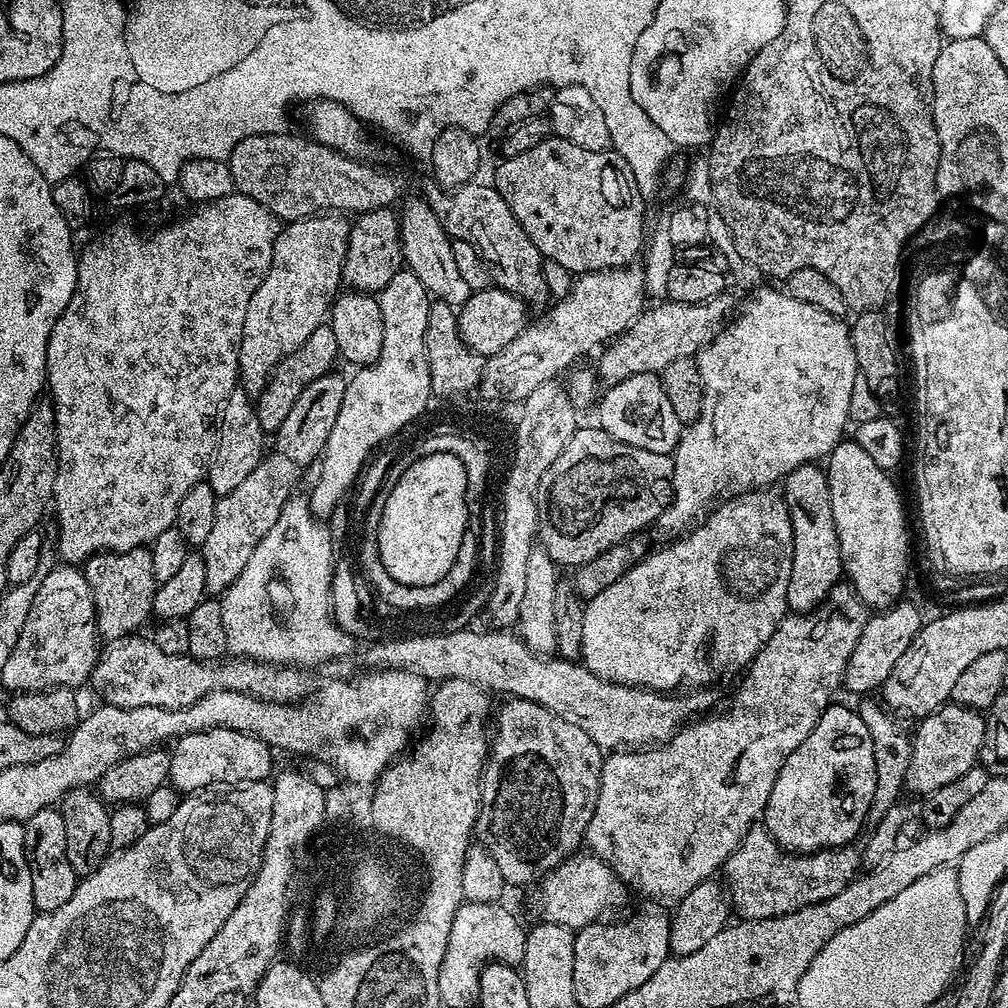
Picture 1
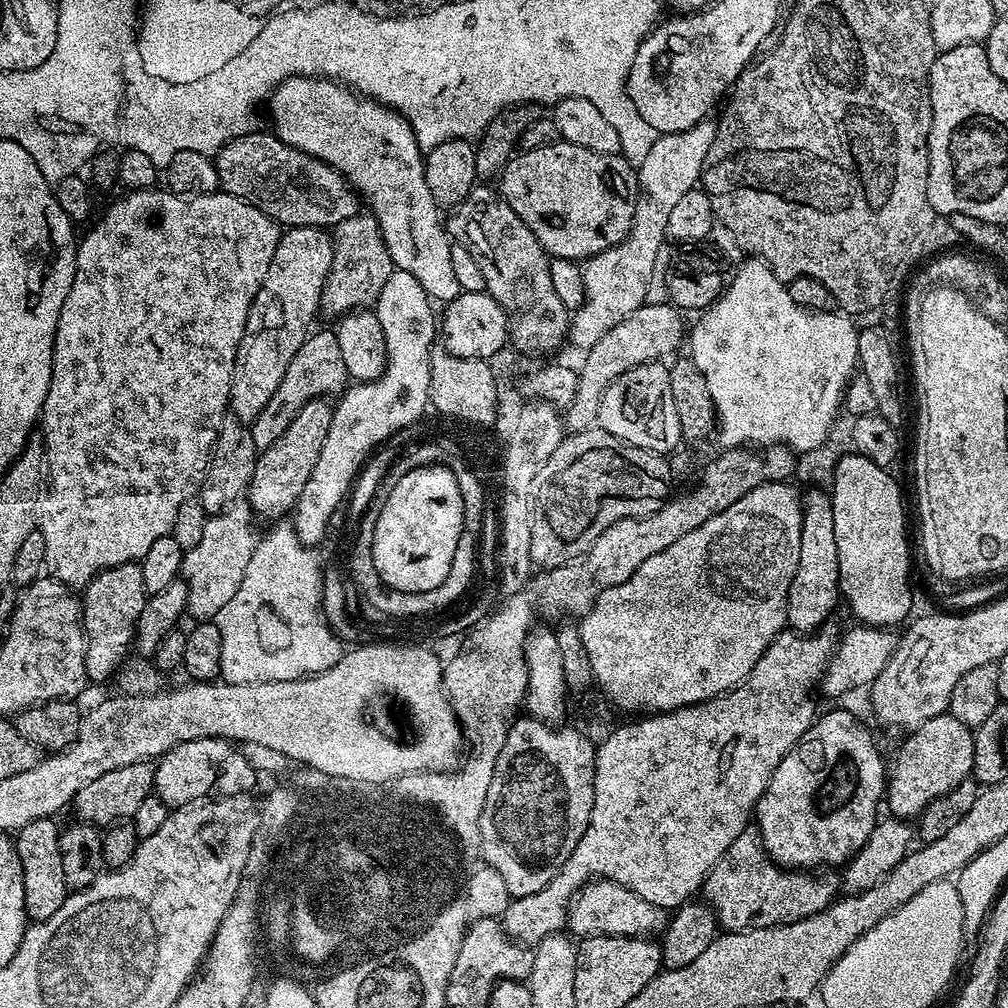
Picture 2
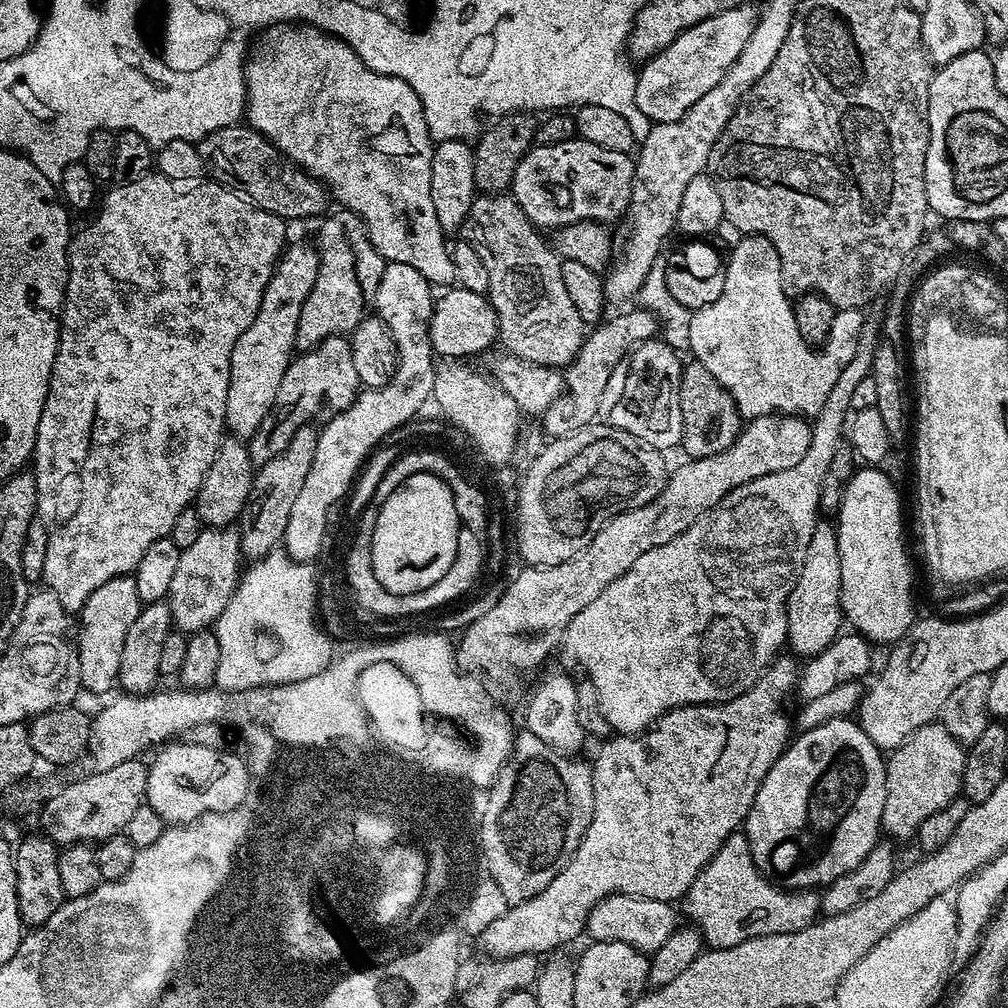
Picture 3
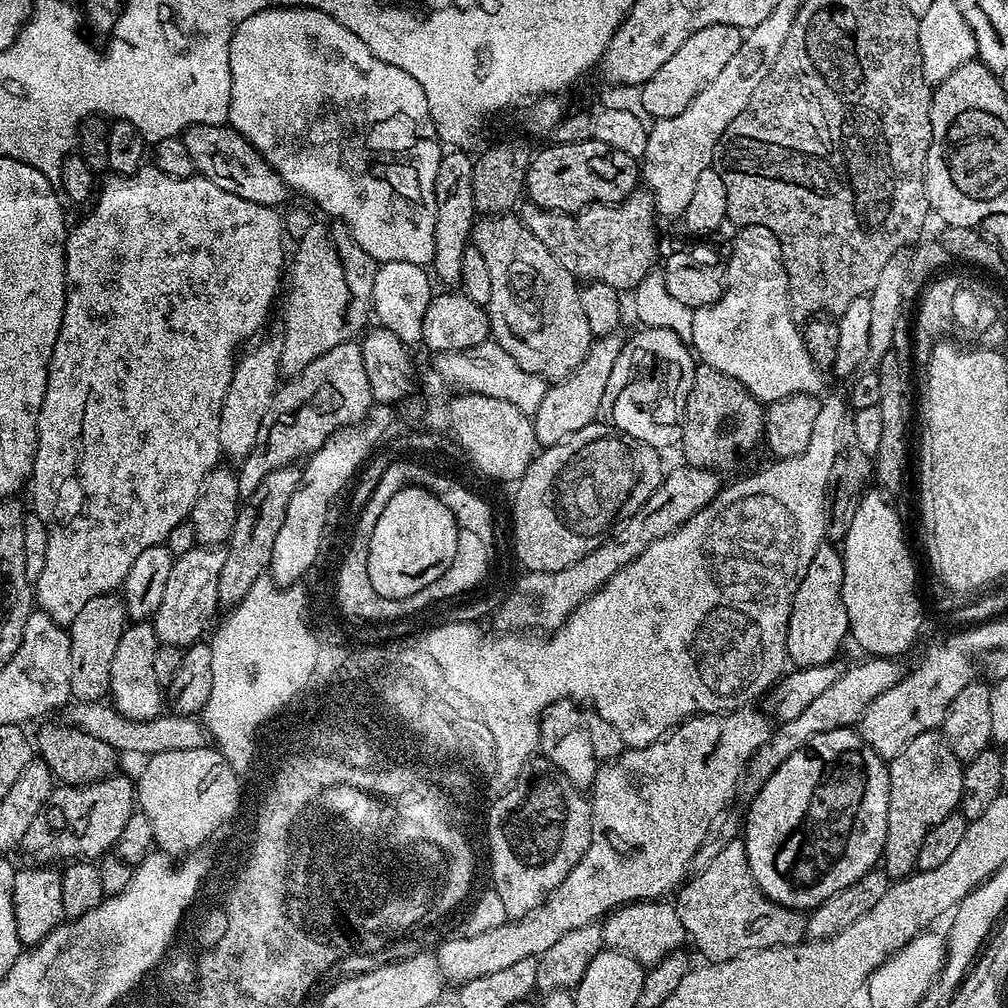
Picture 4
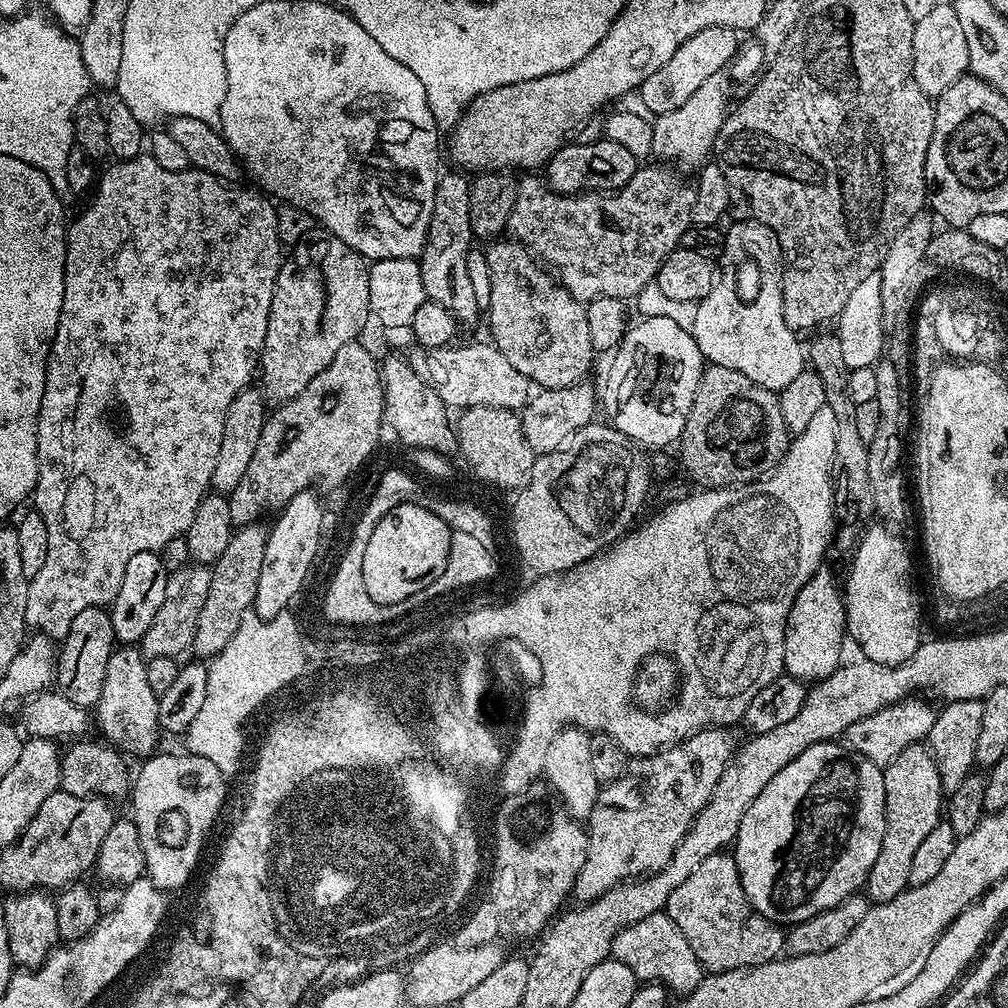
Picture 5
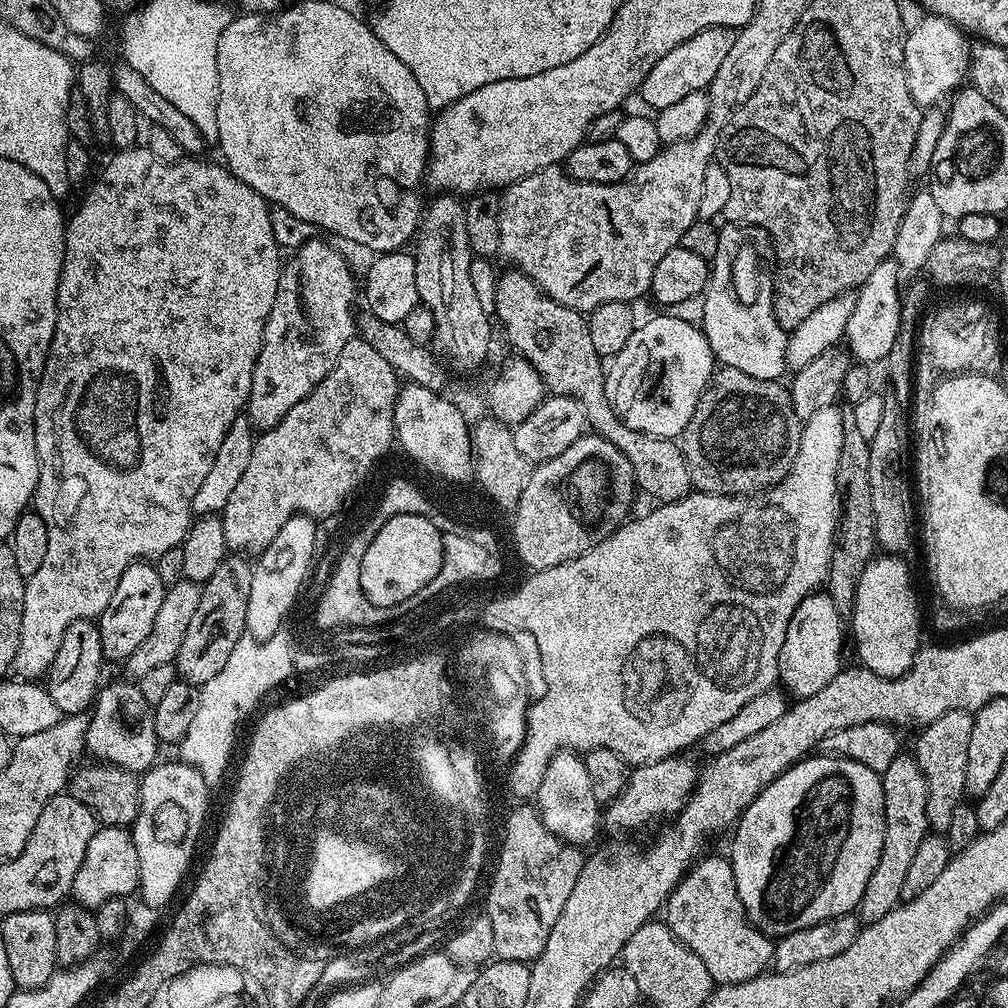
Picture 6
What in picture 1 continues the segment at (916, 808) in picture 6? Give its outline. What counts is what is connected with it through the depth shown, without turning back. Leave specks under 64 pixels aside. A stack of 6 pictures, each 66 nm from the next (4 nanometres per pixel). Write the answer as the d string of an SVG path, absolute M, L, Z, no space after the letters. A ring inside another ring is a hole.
M949 702L923 717L917 724L920 725L916 732L914 728L911 733L912 749L904 787L908 792L917 792L917 797L923 798L977 767L984 737L984 716L977 709Z

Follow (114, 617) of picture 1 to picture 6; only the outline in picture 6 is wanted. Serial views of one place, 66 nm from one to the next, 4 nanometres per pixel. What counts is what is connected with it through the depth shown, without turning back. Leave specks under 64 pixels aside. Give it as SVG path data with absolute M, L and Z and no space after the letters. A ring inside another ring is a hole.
M96 620L70 622L70 626L66 626L66 634L62 634L62 646L58 646L58 654L54 654L54 662L48 667L46 677L50 698L54 698L54 706L58 706L64 716L78 716L93 707L96 694L102 687L100 667L105 667L105 664L99 623Z

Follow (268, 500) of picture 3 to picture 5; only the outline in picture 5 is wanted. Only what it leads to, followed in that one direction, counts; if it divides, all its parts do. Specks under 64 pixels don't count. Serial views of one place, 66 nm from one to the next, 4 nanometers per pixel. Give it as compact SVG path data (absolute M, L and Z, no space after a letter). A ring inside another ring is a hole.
M263 523L239 525L233 531L226 550L222 550L222 558L211 565L212 577L210 578L210 590L206 594L206 602L202 606L202 614L198 614L198 626L194 630L191 651L197 652L197 657L211 658L234 638L238 626L244 621L244 615L256 601L258 590L259 562L262 554L266 554L266 542L268 541L268 528Z

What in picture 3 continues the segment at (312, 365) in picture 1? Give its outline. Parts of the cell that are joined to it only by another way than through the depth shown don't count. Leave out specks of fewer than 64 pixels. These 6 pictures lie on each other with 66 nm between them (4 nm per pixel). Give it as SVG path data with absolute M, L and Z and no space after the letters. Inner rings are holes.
M347 335L331 336L314 347L301 351L289 364L286 374L282 374L282 386L278 386L278 398L270 414L258 426L258 430L247 441L248 453L253 465L270 462L294 438L298 429L311 425L312 420L327 422L333 416L346 411L356 401L362 385L351 354L351 342Z

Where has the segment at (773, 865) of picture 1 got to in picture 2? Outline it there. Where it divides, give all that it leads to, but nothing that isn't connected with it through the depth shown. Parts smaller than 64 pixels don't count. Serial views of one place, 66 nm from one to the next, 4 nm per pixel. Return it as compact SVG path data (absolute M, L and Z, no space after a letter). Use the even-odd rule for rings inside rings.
M746 830L730 842L726 854L714 862L708 877L704 879L702 889L703 899L711 908L717 925L724 932L745 932L747 928L761 930L776 930L781 924L798 922L802 918L810 918L810 914L818 914L830 907L833 900L842 892L842 876L836 870L789 870L781 868L768 858L764 852L764 845L760 843L759 835L755 831Z

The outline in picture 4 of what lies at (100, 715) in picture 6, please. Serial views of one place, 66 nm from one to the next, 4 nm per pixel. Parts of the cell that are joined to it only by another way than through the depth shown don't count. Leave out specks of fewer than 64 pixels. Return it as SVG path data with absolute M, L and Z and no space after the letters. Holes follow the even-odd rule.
M132 622L125 627L122 638L110 661L108 696L111 707L127 720L154 720L162 712L162 685L154 678L154 654L161 642L156 637L156 628L150 622Z

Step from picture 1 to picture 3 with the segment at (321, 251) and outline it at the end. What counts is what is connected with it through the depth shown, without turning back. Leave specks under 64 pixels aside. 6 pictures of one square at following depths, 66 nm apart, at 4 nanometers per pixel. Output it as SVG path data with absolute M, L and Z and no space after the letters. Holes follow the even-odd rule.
M289 243L280 253L276 269L264 288L258 314L254 314L254 322L250 322L238 342L234 342L234 350L230 354L230 386L226 390L224 427L237 440L251 440L258 426L262 426L266 414L270 414L274 406L274 398L278 398L282 374L286 374L297 351L298 318L310 290L314 290L314 278L318 278L320 265L319 251L309 244Z

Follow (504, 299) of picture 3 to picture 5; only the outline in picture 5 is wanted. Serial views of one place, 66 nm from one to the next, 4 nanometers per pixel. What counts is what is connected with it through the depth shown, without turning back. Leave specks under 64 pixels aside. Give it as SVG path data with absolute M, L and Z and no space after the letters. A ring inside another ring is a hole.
M500 238L495 242L489 243L486 248L486 262L490 266L490 306L486 310L488 316L488 324L492 327L491 343L495 344L498 350L502 350L502 354L506 354L506 359L513 364L514 370L518 370L518 374L525 376L533 385L545 388L568 388L572 384L581 383L585 379L584 376L592 368L592 359L594 353L592 351L592 343L590 342L590 325L586 323L586 307L581 301L575 298L561 286L560 281L545 265L541 264L519 240L515 238Z

